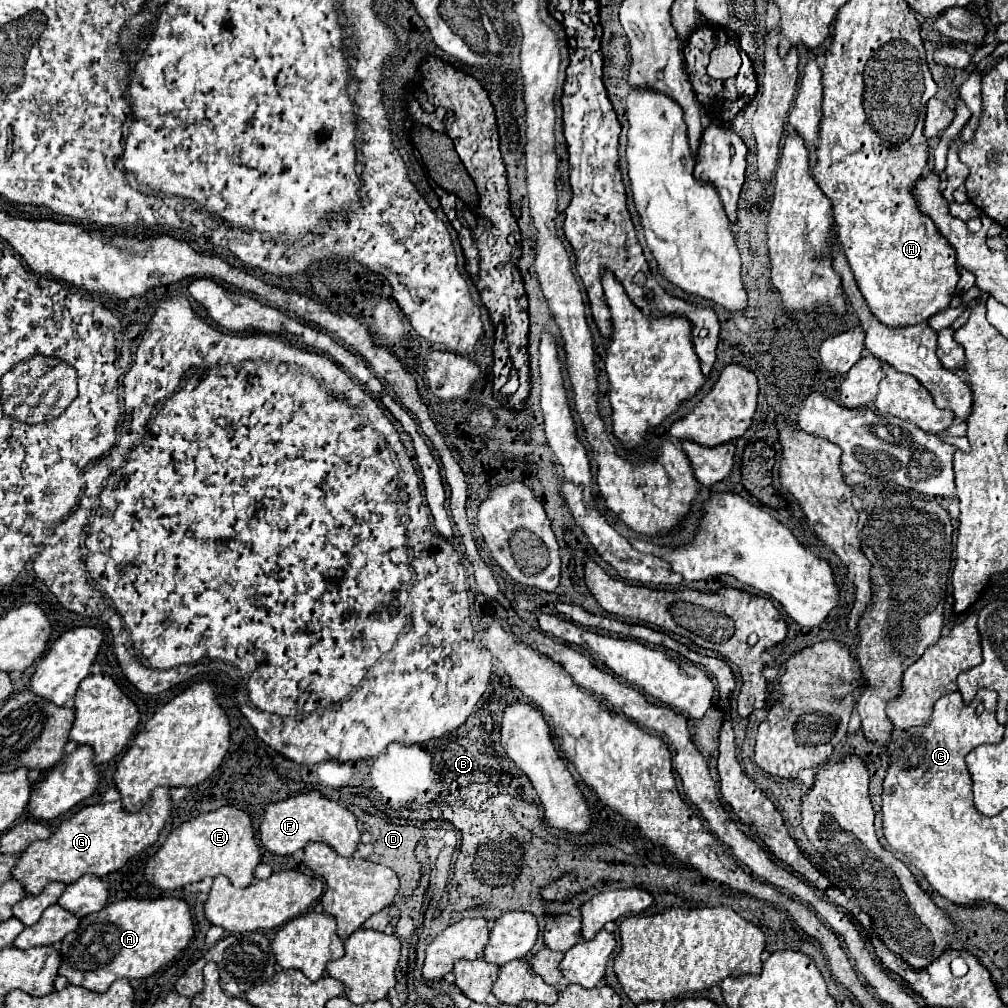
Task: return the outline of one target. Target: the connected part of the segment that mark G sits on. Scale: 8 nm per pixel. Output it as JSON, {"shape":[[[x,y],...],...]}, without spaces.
{"shape":[[[155,788],[149,802],[135,814],[123,810],[121,802],[109,804],[91,804],[73,814],[69,820],[63,820],[55,826],[49,840],[39,840],[29,844],[29,848],[19,856],[19,862],[13,870],[13,878],[21,882],[27,894],[39,894],[49,882],[73,884],[83,874],[105,876],[119,870],[129,858],[137,856],[145,848],[153,846],[171,814],[169,788]]]}

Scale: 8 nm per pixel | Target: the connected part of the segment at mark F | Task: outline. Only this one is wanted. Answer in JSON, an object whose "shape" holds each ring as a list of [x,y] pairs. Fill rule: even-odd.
{"shape":[[[307,792],[269,804],[259,824],[259,840],[271,854],[277,856],[289,856],[305,848],[309,842],[325,842],[339,856],[351,856],[359,844],[359,828],[355,816],[347,808],[319,796],[317,792]]]}

